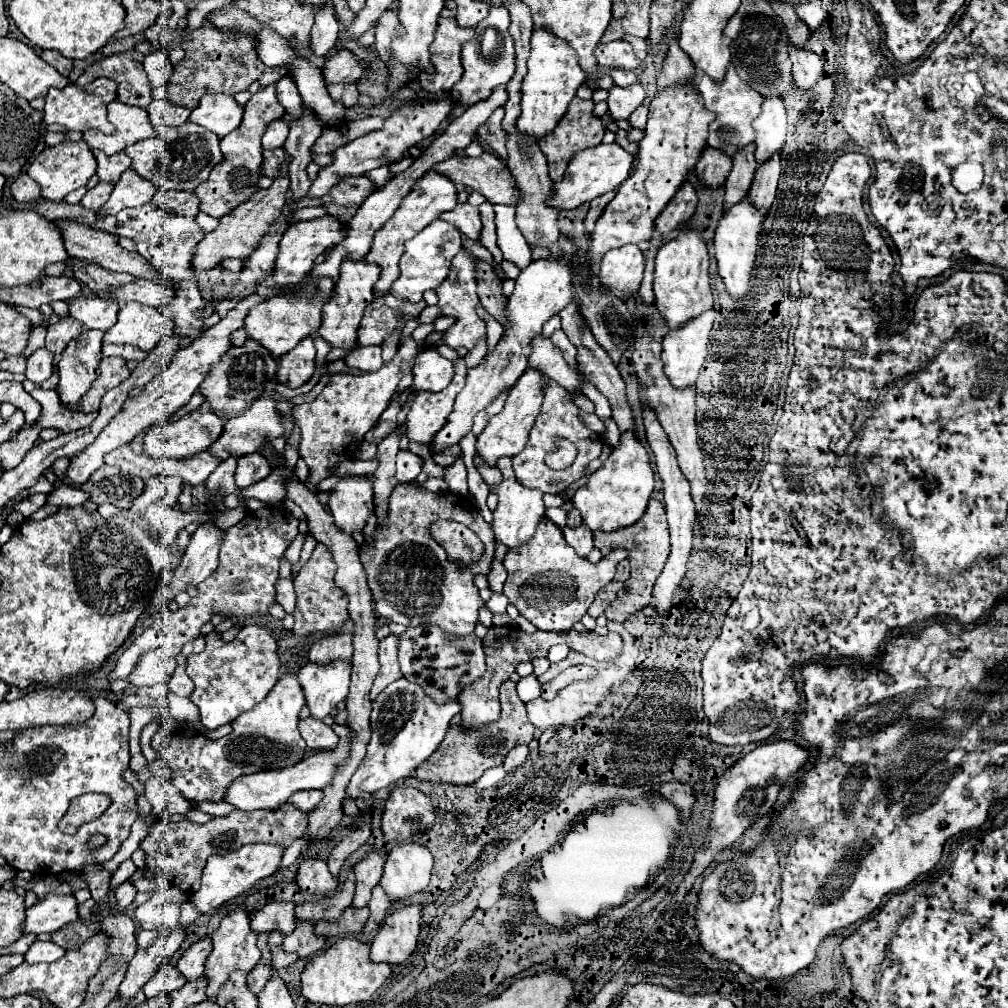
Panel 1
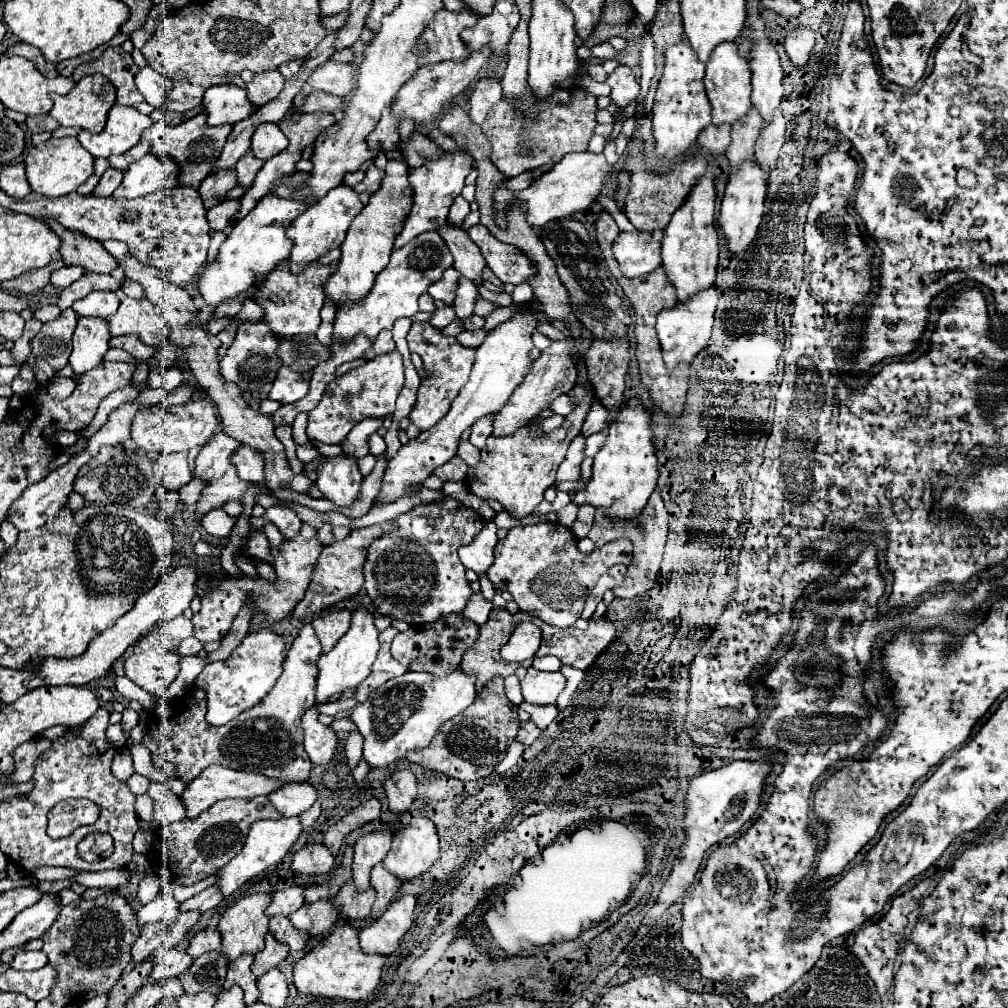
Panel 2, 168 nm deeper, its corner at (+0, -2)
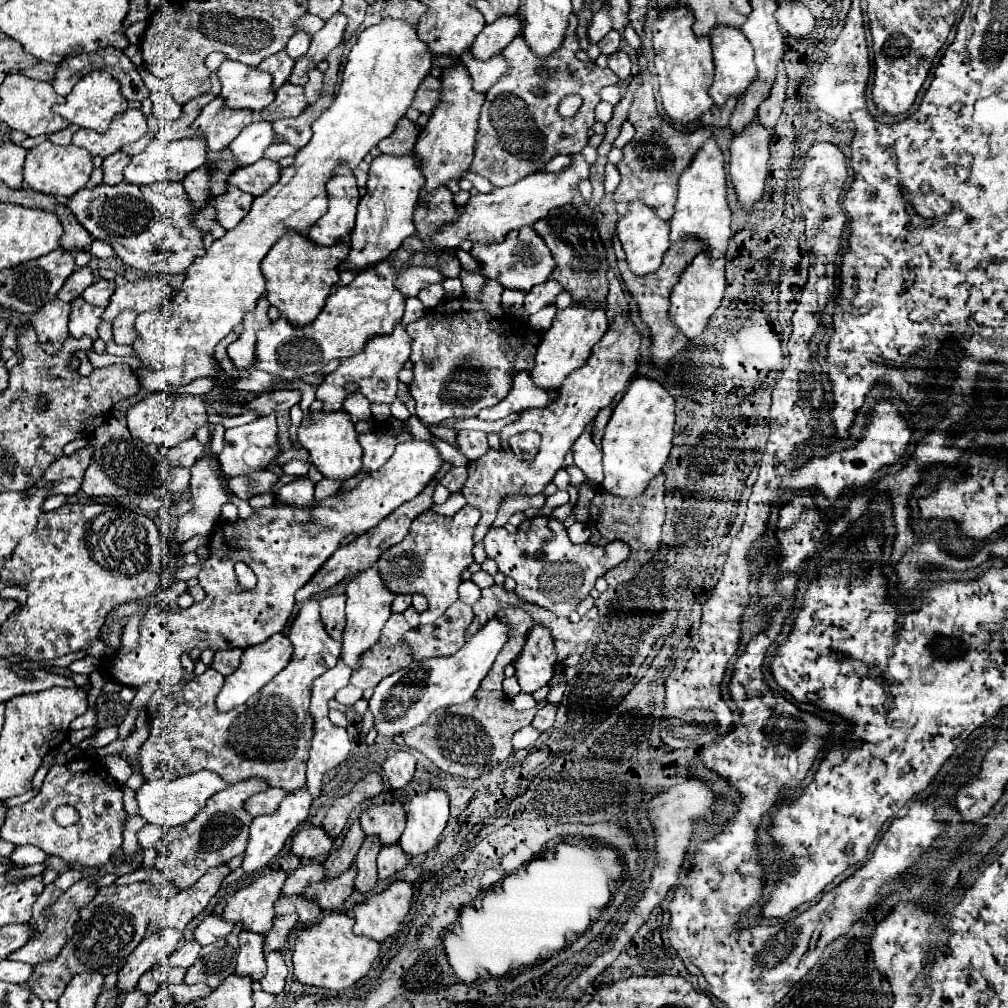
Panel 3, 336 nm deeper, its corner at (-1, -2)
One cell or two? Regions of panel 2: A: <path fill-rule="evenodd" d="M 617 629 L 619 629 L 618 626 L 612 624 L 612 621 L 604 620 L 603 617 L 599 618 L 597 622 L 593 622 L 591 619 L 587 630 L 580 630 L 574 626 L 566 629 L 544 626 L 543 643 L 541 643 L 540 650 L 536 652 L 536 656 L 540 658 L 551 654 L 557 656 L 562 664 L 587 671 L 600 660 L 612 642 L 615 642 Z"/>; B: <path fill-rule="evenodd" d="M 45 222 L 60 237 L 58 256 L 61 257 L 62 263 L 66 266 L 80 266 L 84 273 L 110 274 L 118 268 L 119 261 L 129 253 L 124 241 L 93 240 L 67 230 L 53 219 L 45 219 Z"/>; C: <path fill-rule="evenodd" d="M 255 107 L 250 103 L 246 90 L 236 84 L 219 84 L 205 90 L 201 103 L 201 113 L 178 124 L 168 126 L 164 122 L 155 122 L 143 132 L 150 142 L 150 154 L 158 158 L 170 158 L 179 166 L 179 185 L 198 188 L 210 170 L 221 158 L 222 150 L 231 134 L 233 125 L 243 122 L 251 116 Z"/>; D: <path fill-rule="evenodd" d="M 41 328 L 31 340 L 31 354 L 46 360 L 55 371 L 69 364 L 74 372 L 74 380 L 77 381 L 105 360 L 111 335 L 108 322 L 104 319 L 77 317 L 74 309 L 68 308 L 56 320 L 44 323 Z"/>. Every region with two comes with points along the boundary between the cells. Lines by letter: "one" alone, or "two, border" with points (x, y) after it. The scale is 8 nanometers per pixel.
A: one
B: two, border (101, 241), (103, 248), (118, 261)
C: two, border (201, 113), (206, 116), (206, 122), (209, 125), (232, 125)
D: two, border (77, 317), (71, 336), (71, 349), (67, 360), (69, 363)

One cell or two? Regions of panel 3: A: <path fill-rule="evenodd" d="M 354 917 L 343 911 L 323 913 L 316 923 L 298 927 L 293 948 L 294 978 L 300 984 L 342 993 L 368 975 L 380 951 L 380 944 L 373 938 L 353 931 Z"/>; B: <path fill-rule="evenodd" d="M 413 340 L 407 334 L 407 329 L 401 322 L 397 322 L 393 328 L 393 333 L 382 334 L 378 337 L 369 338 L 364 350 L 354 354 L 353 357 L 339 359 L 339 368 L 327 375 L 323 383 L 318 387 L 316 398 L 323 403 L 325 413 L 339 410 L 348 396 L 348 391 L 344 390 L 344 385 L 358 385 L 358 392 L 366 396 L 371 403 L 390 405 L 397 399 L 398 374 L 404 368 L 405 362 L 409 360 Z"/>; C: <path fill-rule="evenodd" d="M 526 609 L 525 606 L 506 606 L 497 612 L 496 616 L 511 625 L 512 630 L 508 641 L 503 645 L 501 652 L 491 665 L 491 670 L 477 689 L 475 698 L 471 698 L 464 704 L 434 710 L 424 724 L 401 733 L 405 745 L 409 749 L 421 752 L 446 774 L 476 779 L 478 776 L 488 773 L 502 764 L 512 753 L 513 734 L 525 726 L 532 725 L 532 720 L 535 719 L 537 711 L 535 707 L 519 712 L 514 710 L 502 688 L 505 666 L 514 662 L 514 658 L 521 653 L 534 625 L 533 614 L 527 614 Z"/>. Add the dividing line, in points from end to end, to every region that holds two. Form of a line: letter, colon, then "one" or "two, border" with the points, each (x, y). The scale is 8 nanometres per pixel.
A: one
B: one
C: one

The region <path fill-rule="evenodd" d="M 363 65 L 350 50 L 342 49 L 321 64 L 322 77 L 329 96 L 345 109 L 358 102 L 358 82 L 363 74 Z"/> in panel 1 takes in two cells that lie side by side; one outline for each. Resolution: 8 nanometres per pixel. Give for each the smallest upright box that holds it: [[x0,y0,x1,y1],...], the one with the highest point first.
[[321,49,363,85],[327,83,358,109]]

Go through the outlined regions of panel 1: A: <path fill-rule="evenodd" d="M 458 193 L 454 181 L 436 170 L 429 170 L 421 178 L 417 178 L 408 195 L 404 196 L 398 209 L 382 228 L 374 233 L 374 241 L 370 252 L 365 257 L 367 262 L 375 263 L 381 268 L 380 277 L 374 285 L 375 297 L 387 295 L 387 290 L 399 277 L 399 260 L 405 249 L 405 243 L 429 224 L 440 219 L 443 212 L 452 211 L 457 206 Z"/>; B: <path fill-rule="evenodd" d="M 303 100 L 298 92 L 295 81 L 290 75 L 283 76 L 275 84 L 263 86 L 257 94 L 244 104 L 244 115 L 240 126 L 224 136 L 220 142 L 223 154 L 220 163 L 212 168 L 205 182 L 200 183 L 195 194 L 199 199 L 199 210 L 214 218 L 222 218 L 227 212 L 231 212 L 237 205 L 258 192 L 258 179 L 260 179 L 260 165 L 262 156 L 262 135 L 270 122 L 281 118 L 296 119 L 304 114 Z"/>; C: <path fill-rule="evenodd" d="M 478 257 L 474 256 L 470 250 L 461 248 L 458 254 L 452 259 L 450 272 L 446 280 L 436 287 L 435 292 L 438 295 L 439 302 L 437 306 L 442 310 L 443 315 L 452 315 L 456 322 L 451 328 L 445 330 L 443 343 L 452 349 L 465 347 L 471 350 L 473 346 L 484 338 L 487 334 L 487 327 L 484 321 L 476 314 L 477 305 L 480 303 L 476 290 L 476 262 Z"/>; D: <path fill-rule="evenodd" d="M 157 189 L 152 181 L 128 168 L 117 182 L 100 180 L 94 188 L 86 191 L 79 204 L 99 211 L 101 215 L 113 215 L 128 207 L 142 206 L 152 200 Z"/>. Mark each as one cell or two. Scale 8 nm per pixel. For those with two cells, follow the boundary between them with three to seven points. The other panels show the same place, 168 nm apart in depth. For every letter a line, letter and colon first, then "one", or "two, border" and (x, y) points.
A: one
B: two, border (275, 84), (276, 98), (283, 108), (285, 115)
C: one
D: two, border (115, 182), (113, 189), (99, 208), (99, 211)

